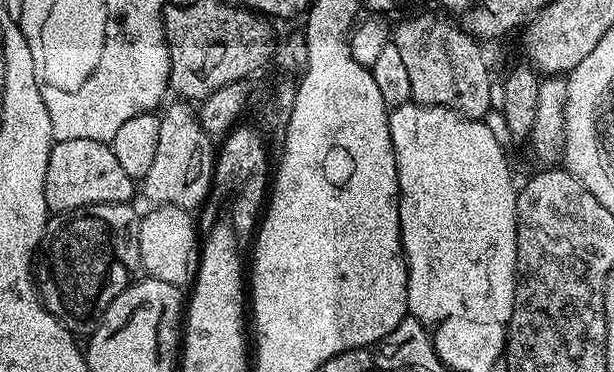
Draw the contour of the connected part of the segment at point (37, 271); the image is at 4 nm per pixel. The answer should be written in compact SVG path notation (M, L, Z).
M91 204L76 208L73 212L57 212L47 217L44 237L34 257L34 283L40 293L40 301L64 323L73 334L90 334L96 328L102 314L126 290L134 278L141 275L140 251L138 250L138 230L140 216L127 204Z

